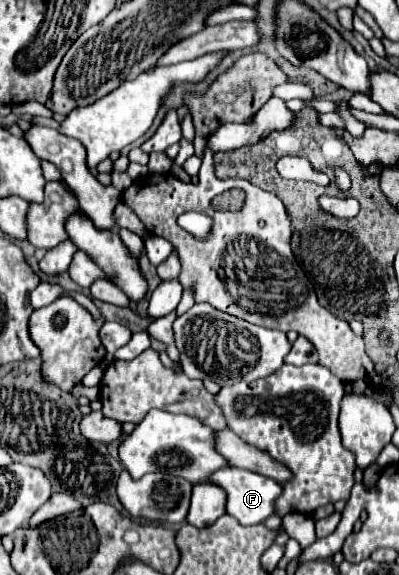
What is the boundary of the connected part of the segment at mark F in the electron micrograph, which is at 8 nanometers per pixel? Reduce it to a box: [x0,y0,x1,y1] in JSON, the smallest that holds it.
[209,466,281,526]

